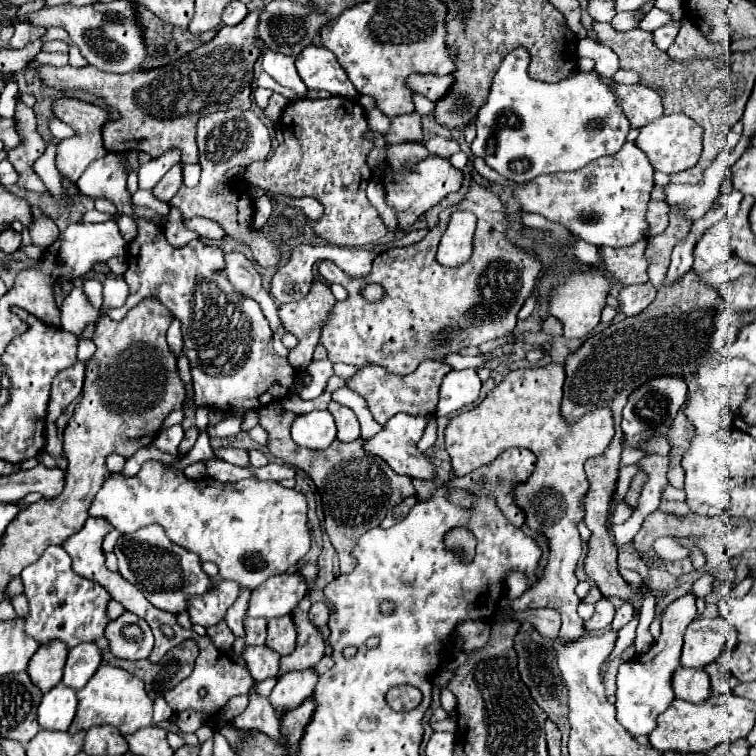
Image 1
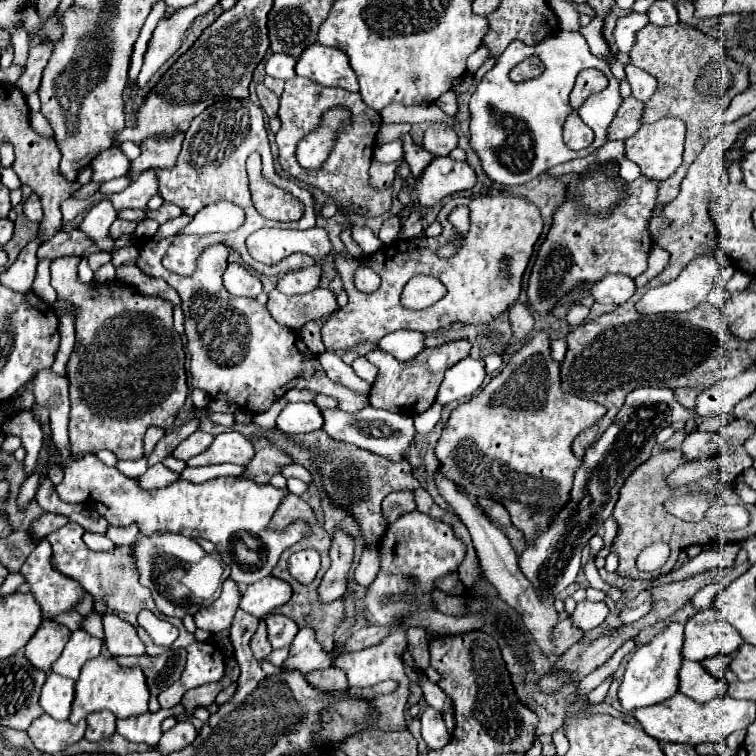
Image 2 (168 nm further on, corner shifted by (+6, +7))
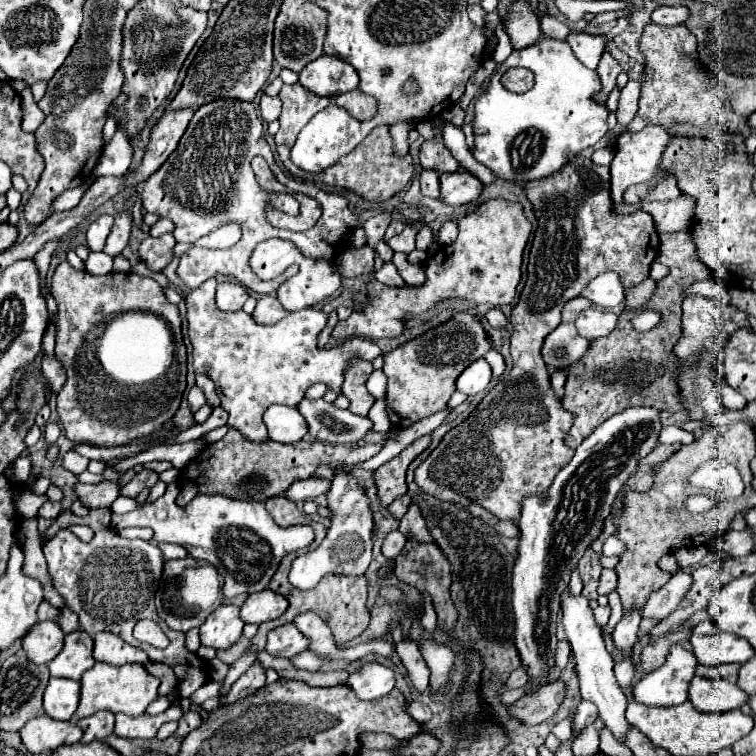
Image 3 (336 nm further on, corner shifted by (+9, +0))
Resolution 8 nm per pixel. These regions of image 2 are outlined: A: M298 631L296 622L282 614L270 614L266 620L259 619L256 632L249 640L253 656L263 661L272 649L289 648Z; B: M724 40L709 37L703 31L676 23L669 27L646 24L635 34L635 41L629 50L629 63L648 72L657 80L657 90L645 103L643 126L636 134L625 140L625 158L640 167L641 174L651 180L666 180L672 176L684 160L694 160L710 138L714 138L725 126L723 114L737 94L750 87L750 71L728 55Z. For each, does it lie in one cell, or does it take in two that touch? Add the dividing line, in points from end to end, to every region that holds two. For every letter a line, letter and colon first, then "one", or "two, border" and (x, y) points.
A: two, border (265, 620), (266, 637), (273, 648)
B: two, border (643, 123), (669, 114), (677, 116), (685, 124), (684, 151)

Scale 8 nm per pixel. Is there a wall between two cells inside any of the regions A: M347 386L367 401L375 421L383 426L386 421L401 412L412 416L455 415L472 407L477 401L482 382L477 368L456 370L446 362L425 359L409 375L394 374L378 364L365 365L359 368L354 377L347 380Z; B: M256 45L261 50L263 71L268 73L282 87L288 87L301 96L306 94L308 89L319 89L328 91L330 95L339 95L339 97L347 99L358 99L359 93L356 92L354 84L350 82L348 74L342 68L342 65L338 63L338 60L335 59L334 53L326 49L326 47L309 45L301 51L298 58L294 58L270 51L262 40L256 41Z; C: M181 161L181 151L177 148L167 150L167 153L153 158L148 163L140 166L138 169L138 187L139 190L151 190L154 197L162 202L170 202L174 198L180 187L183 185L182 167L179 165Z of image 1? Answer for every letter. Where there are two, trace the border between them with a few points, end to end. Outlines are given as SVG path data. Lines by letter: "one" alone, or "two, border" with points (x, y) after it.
A: two, border (452, 369), (441, 380), (435, 414)
B: two, border (295, 58), (294, 66), (301, 81), (308, 88)
C: two, border (178, 164), (175, 163), (151, 189)

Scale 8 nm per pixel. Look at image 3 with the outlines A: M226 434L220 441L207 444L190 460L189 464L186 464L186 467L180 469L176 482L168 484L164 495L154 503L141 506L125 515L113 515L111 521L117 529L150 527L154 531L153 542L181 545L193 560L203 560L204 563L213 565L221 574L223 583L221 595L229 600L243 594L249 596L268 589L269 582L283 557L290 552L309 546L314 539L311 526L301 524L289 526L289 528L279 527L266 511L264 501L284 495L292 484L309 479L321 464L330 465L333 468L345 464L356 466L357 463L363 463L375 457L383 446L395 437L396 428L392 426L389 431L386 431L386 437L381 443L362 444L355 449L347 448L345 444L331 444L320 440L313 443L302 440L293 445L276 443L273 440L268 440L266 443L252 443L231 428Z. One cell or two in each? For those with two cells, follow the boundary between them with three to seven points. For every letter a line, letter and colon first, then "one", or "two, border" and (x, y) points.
A: two, border (176, 481), (175, 502), (181, 506), (199, 493), (263, 502)

